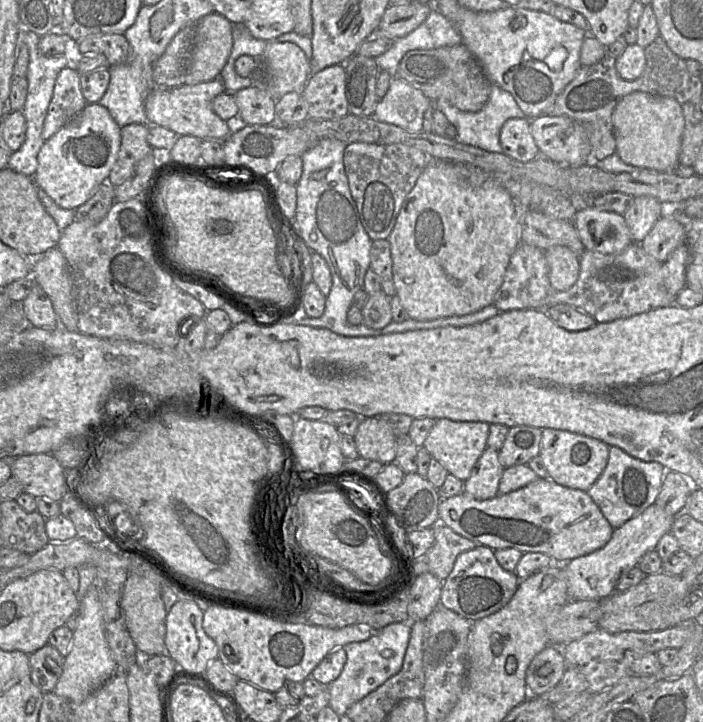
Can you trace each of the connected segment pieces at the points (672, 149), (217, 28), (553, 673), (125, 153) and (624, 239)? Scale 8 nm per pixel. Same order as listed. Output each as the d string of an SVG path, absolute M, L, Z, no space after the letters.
M632 92L624 96L612 113L616 154L631 166L656 171L673 171L679 164L685 120L673 98Z
M217 12L197 22L192 48L182 58L182 66L187 69L185 85L209 82L219 77L232 50L232 26Z
M548 645L530 662L526 670L526 685L532 696L553 689L558 685L566 670L564 656L559 647Z
M133 123L121 128L118 158L108 176L108 183L113 187L128 179L134 166L153 150L147 142L149 125L154 124Z
M584 204L577 210L572 223L586 250L605 255L612 255L623 252L633 243L630 230L623 218L623 215L617 213L601 211Z

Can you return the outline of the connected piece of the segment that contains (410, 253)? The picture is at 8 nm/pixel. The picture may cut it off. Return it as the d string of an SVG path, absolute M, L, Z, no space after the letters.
M430 160L406 196L396 224L388 238L392 257L393 282L409 318L429 321L463 316L493 305L510 258L520 245L521 206L494 180L480 188L460 184L455 163Z

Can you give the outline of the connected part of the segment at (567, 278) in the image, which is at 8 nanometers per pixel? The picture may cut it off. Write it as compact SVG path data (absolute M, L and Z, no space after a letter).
M553 246L544 250L549 266L549 280L552 291L567 291L578 280L579 258L565 246Z

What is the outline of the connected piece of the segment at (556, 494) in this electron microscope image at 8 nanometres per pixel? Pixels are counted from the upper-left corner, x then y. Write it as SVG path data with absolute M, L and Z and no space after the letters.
M548 478L486 500L477 500L462 492L442 499L438 515L439 522L477 545L492 550L513 548L522 553L541 552L558 564L604 547L614 531L586 491L560 486Z

